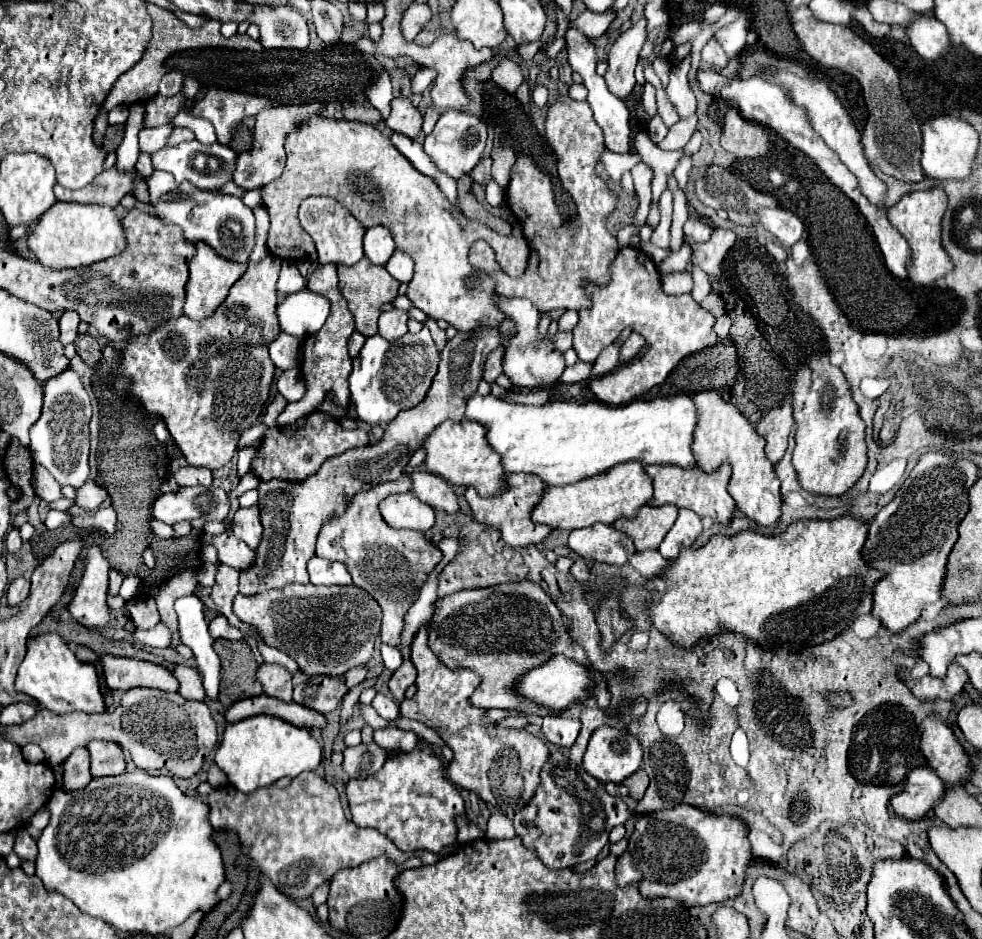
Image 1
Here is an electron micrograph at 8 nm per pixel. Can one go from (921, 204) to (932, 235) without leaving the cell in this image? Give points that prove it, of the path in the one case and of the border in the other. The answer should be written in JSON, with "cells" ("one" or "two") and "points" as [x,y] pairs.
{"cells":"one","points":[[918,221]]}

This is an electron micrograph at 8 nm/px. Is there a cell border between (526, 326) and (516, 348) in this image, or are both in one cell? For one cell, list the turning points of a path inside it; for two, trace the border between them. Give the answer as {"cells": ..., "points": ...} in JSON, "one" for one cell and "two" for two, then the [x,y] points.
{"cells":"one","points":[[525,338]]}

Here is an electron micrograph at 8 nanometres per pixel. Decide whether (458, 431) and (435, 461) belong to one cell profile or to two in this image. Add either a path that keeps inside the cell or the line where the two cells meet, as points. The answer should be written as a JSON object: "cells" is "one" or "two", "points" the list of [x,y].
{"cells":"one","points":[[455,451]]}

